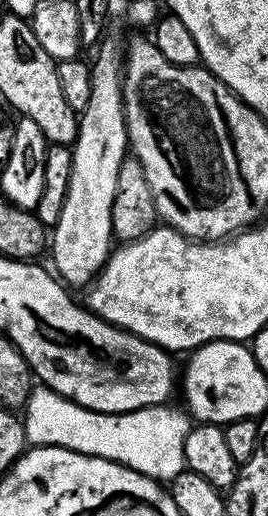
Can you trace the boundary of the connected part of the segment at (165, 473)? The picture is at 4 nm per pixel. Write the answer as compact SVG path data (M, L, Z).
M34 387L24 406L24 428L27 442L31 446L59 445L77 453L87 453L89 457L103 457L109 461L119 461L145 477L152 477L159 483L169 483L174 476L183 472L184 439L190 434L192 421L185 412L177 413L171 407L155 407L152 409L137 409L131 413L97 413L78 405L68 397L62 397L56 391L45 387Z

